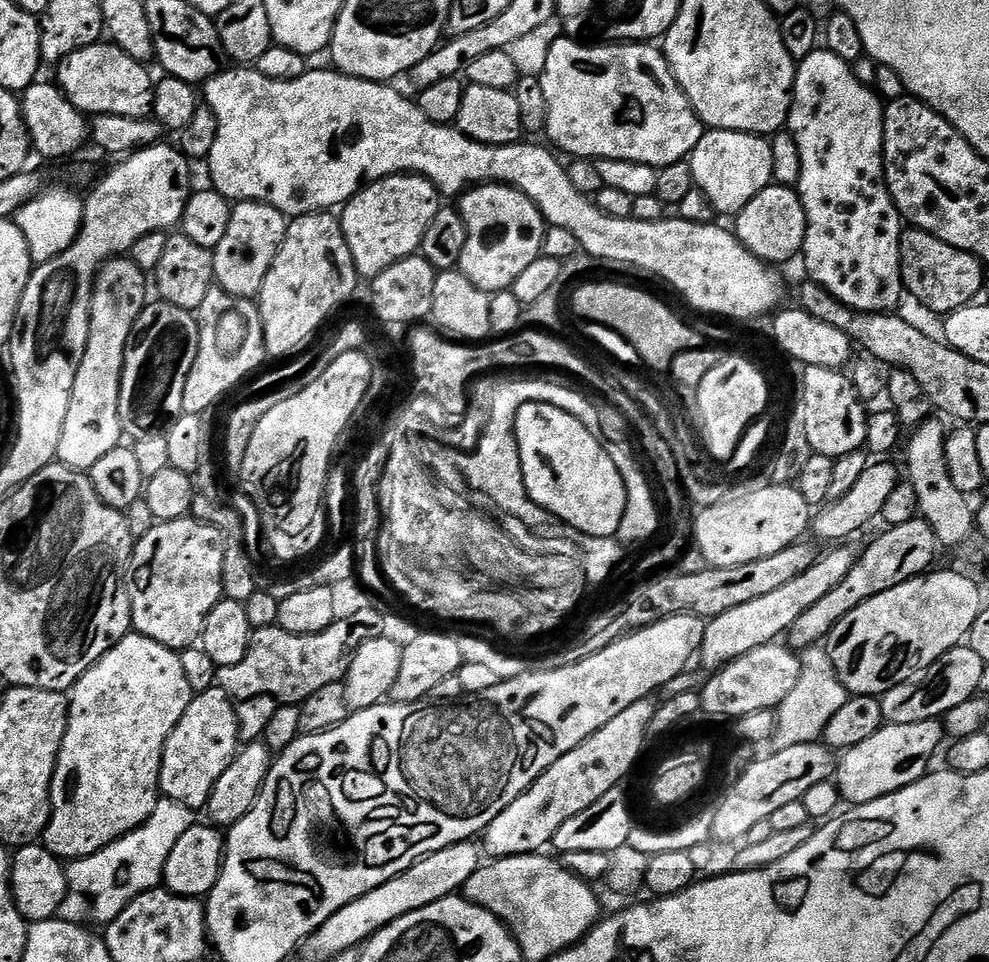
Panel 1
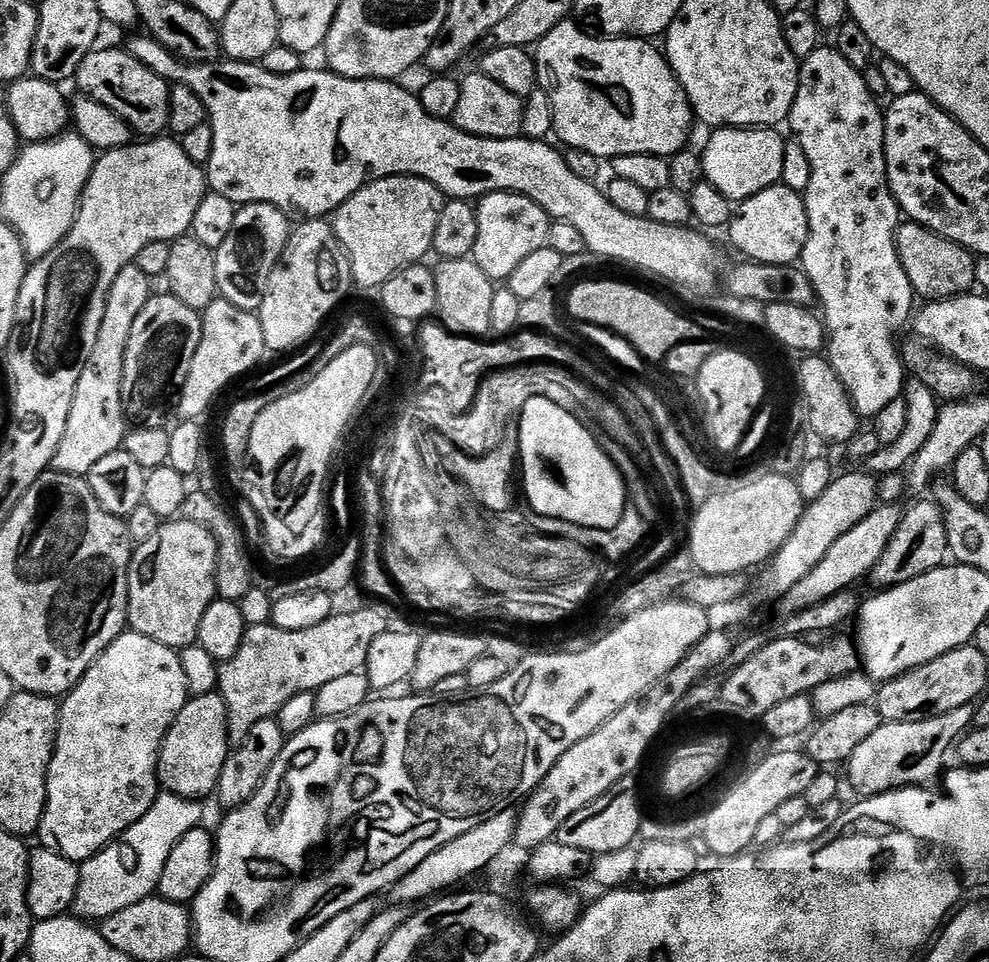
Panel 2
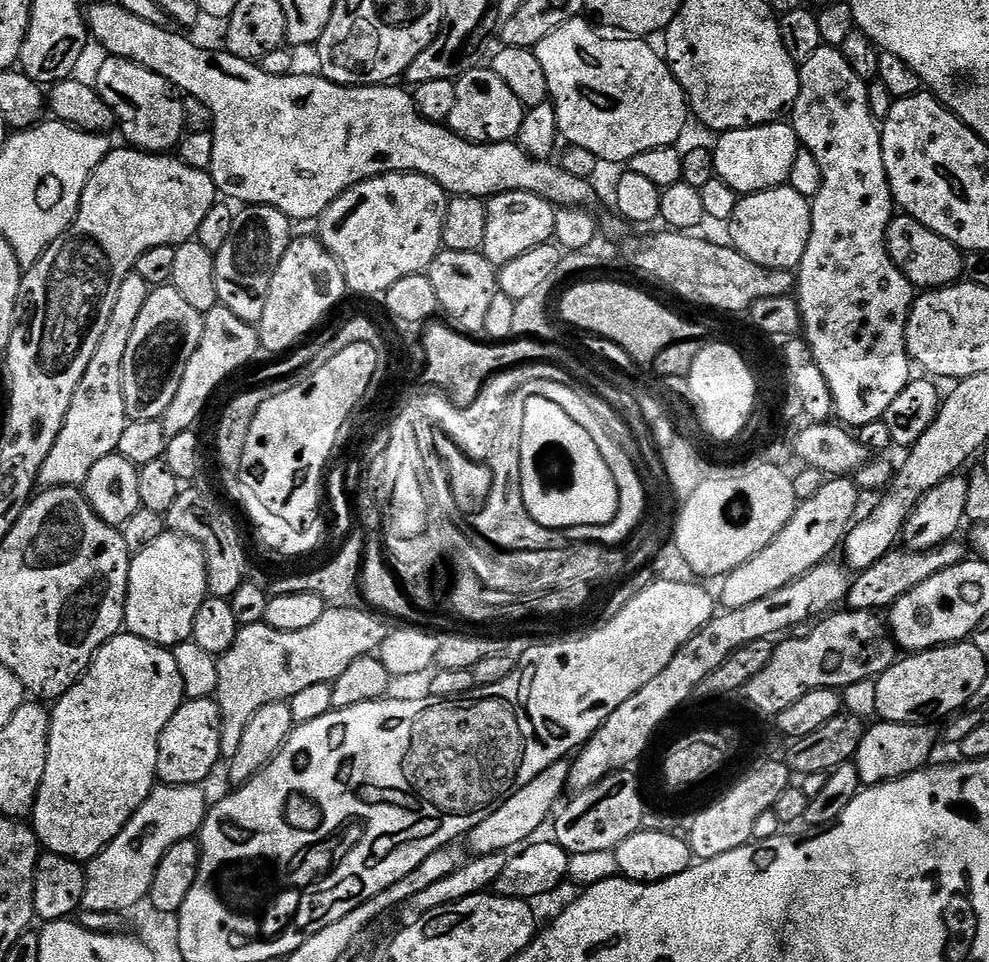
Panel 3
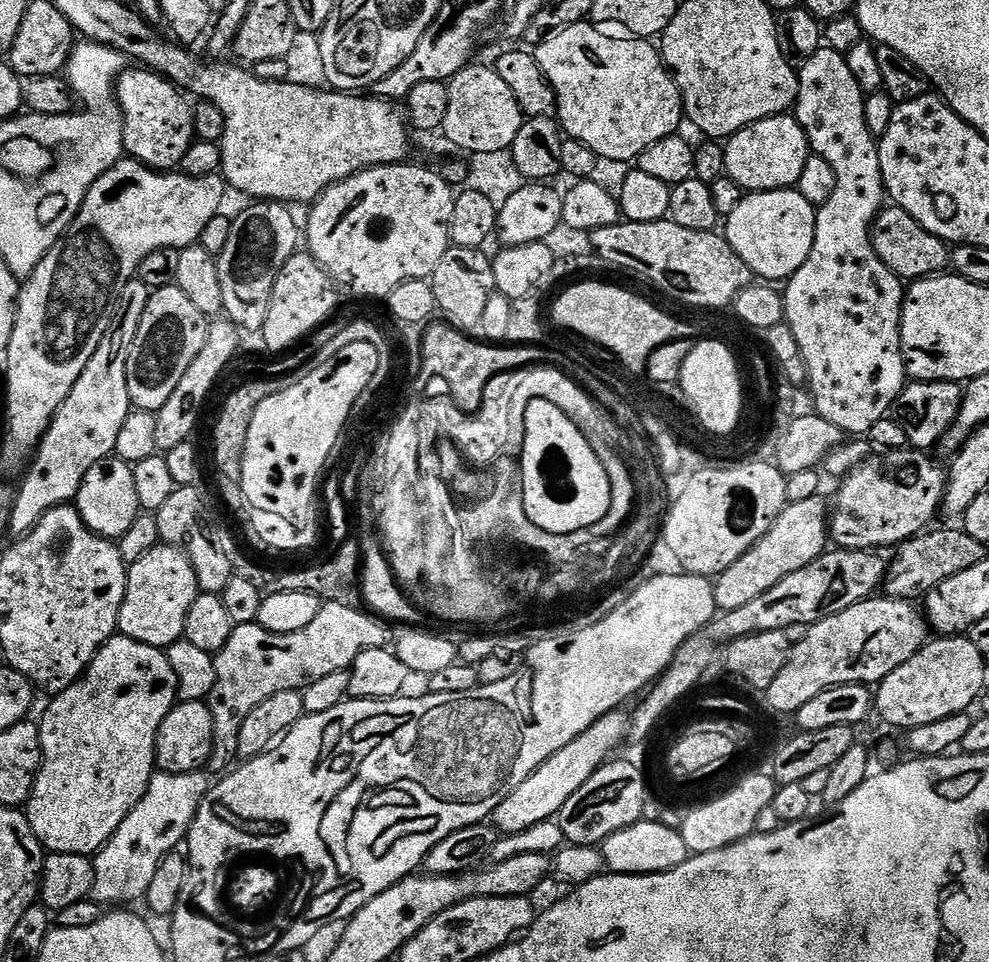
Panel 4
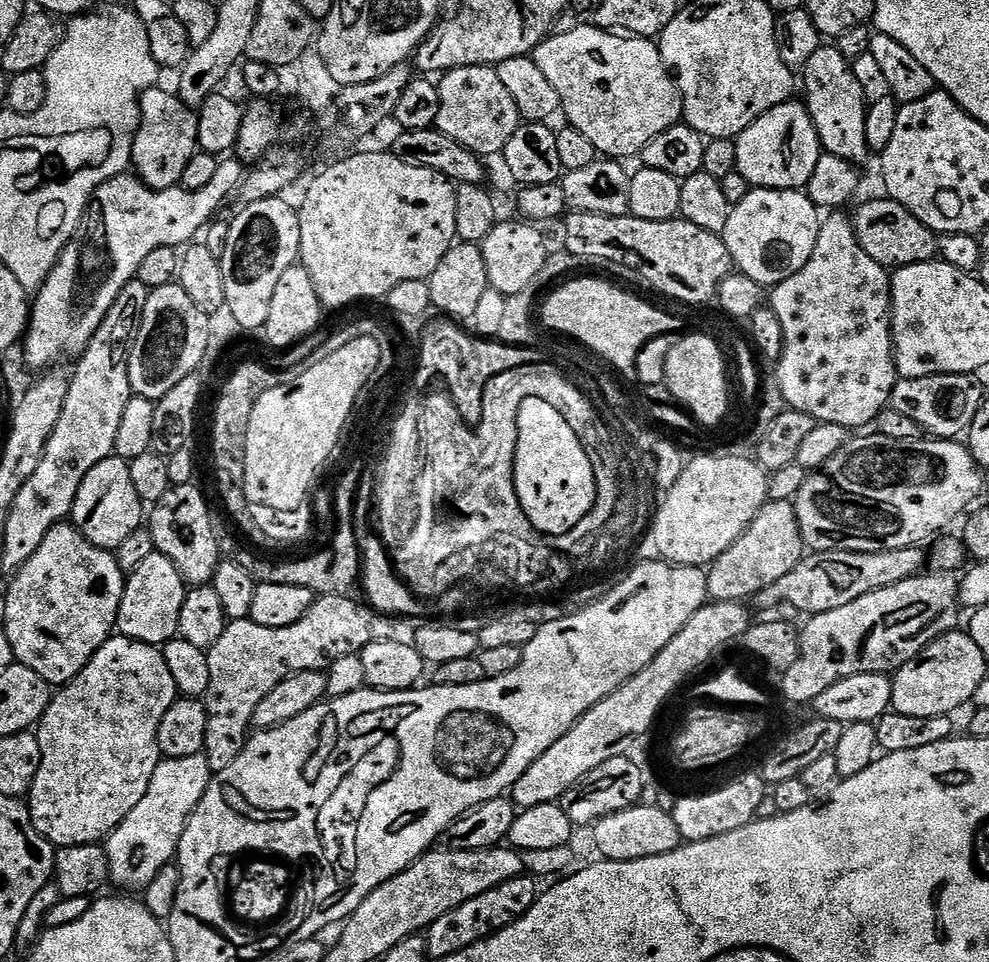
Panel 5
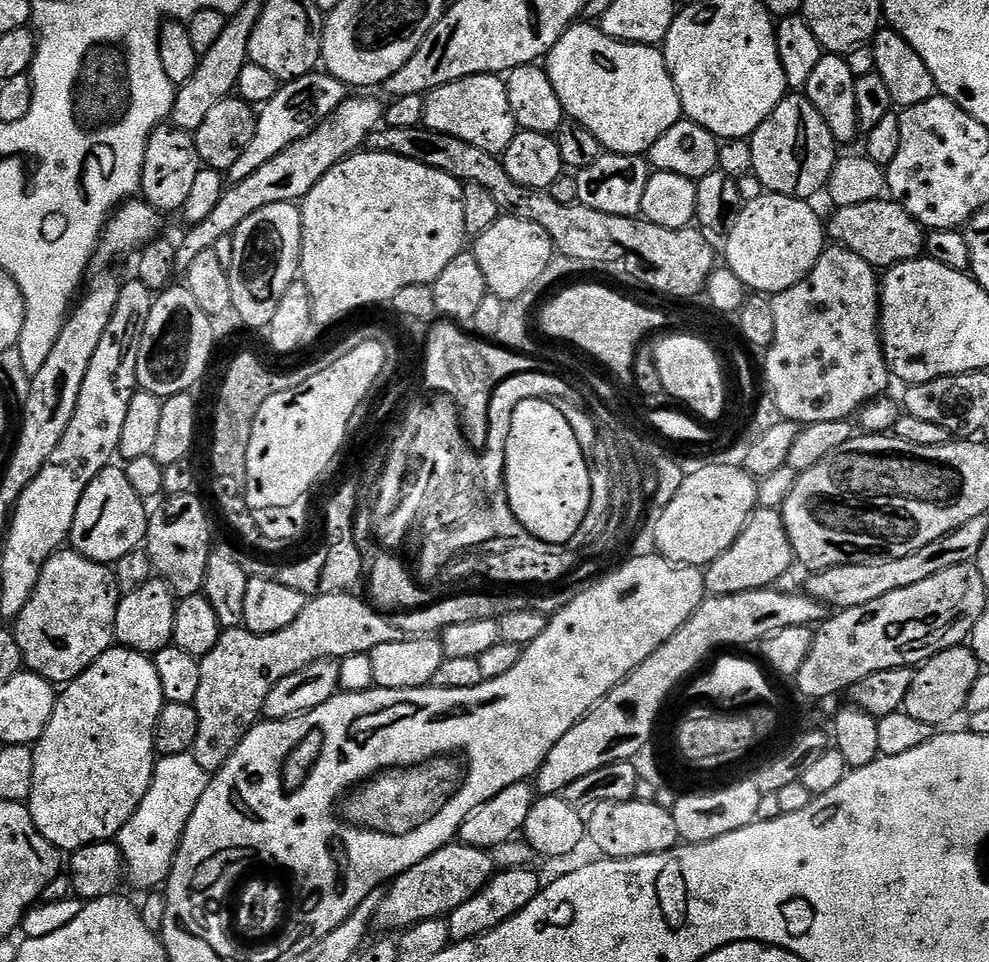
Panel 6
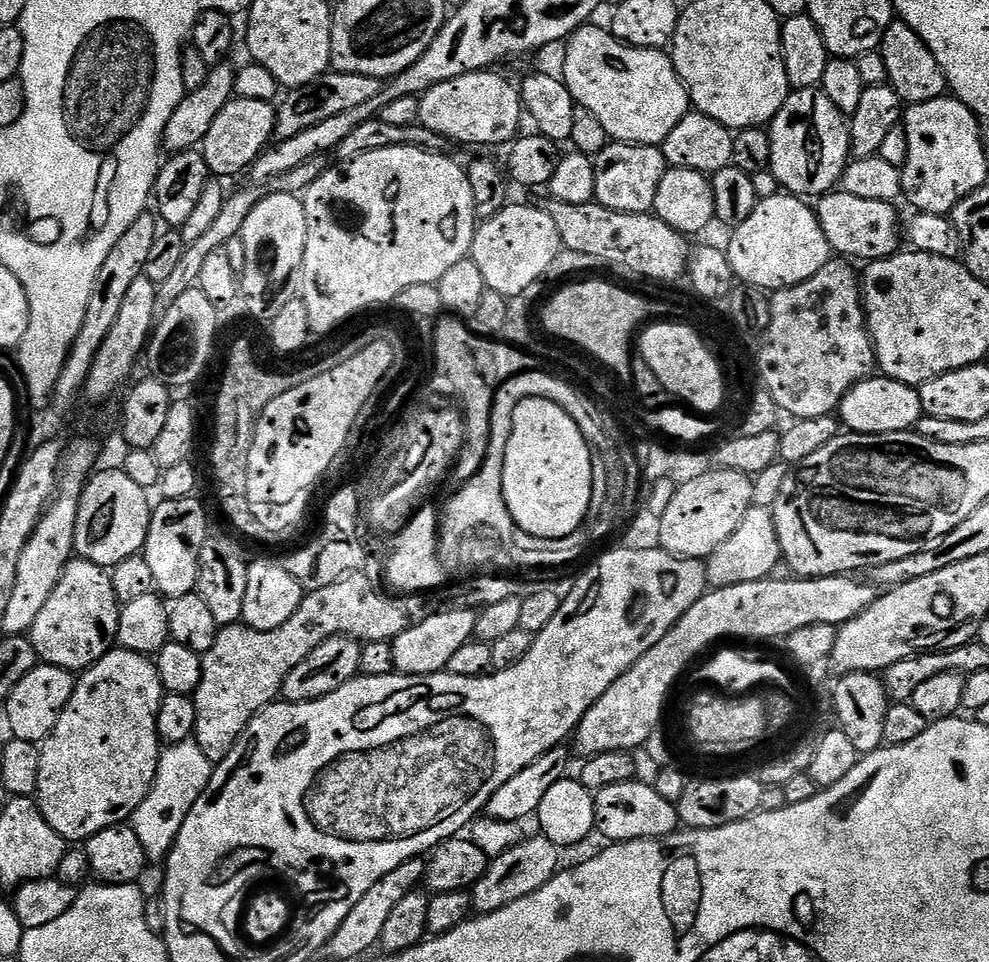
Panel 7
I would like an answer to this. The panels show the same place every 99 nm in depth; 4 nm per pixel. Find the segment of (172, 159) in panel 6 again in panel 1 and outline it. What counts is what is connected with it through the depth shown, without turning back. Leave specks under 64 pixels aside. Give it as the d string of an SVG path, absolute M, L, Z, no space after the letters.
M97 42L70 54L58 65L58 87L78 111L92 116L118 114L143 120L152 116L154 76L141 61L111 42Z

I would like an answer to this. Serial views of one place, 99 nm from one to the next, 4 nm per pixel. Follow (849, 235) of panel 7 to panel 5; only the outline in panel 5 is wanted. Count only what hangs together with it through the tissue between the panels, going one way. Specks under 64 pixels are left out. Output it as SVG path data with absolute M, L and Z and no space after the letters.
M881 198L881 200L868 200L854 215L856 237L866 250L866 254L883 268L895 270L914 266L922 262L930 262L938 256L938 236L931 232L906 206L896 200Z

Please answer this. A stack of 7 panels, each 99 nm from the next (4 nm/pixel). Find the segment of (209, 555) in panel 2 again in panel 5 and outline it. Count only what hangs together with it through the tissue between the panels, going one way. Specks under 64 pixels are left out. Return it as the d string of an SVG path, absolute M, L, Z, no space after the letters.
M152 552L150 558L146 558L138 566L138 570L127 573L122 602L116 615L116 628L119 635L129 636L131 640L157 646L163 646L168 641L177 639L180 630L178 614L182 614L182 602L184 601L185 591L184 579L180 576L180 571L174 566L174 562L170 562L170 558L166 558L161 552Z

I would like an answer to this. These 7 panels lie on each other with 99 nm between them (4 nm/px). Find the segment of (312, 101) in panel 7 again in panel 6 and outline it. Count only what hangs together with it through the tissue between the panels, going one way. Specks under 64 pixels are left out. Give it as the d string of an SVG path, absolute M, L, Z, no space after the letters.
M313 70L296 80L281 83L278 94L274 94L274 98L270 98L270 102L266 102L259 109L254 138L250 138L246 150L242 150L242 154L234 162L234 166L228 169L227 179L232 184L237 184L242 182L242 178L254 174L254 170L258 170L258 166L266 166L266 162L270 162L270 158L274 158L274 154L282 154L282 150L286 150L286 146L290 146L294 142L302 140L306 134L310 134L320 121L334 110L338 110L338 106L348 99L349 95L348 85L343 84L338 78L329 76L324 70Z

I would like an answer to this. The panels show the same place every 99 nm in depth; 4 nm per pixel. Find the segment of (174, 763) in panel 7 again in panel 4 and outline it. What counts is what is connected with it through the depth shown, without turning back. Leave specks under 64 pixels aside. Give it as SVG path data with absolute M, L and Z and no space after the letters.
M157 771L153 775L138 806L134 806L122 826L118 826L107 844L95 853L91 899L97 905L128 906L131 900L143 901L147 897L154 870L158 870L158 862L162 862L164 856L177 851L185 843L188 828L210 787L210 780L204 775L203 771L186 774Z

